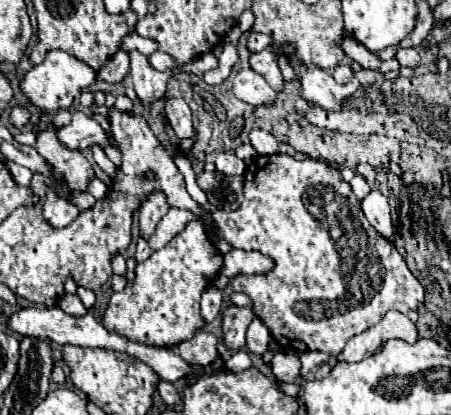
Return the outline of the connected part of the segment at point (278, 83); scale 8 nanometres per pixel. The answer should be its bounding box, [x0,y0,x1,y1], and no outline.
[250,46,284,92]

